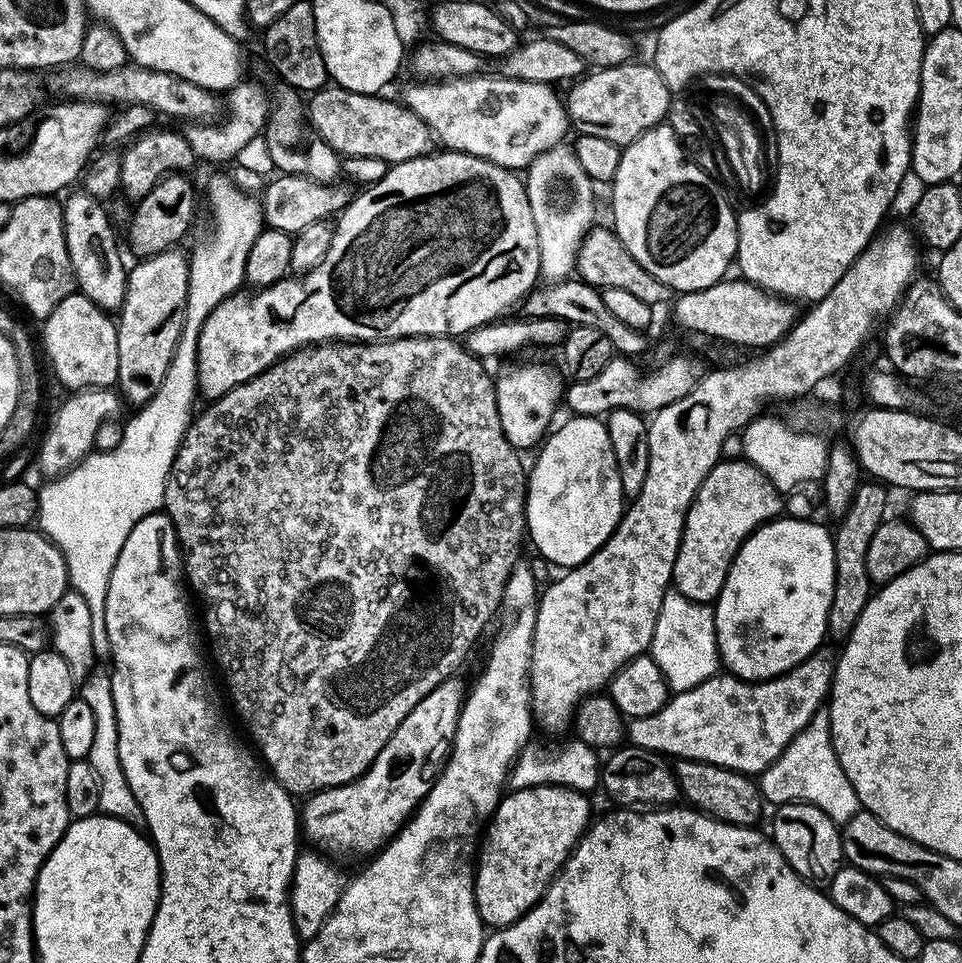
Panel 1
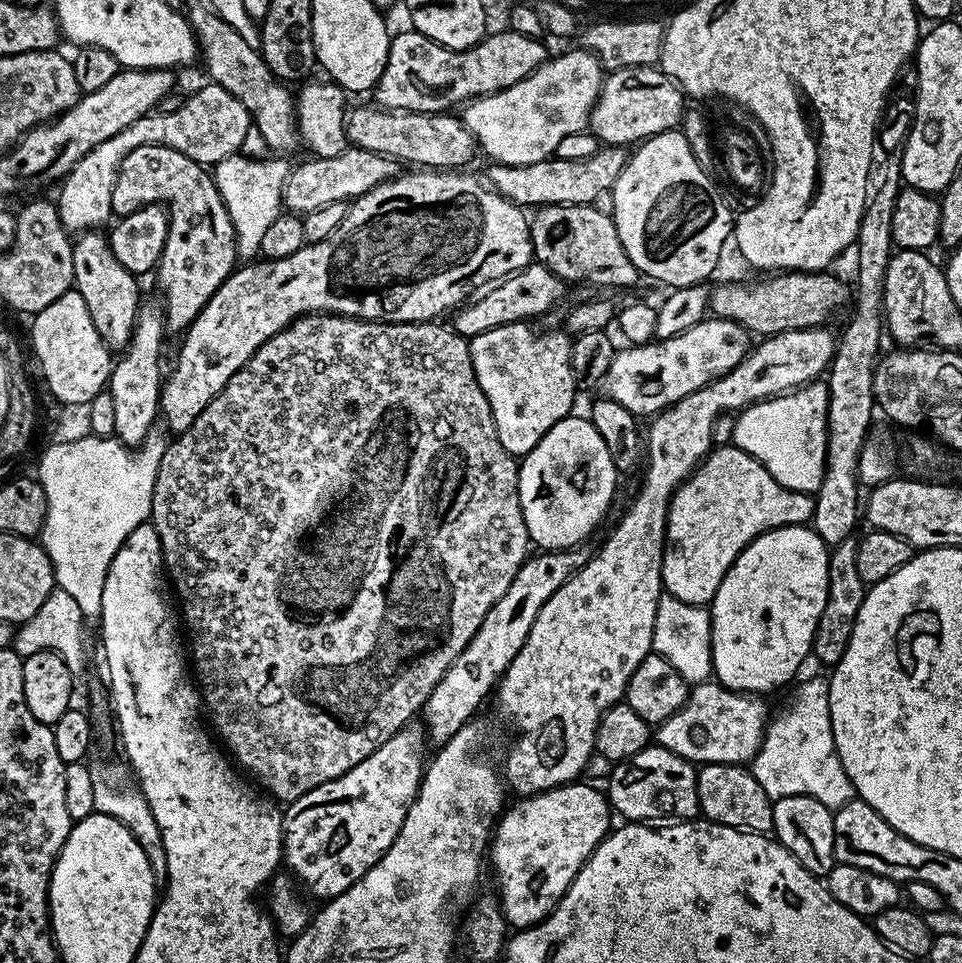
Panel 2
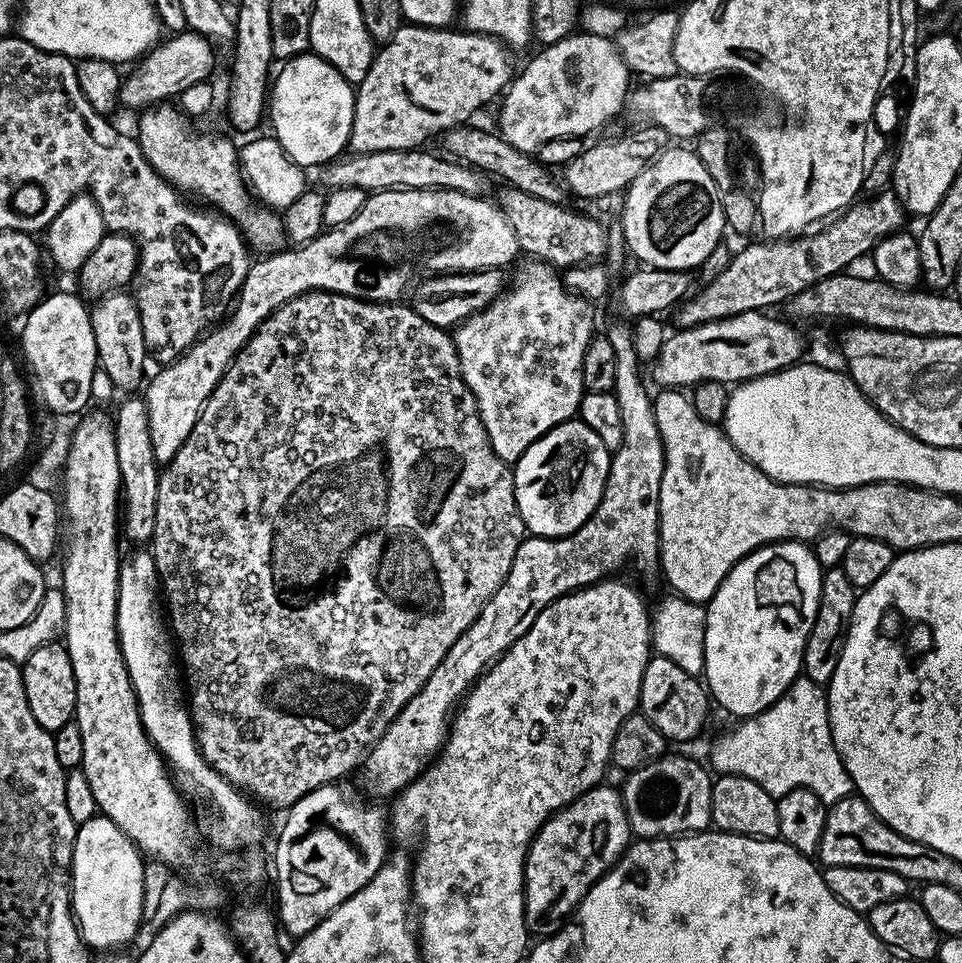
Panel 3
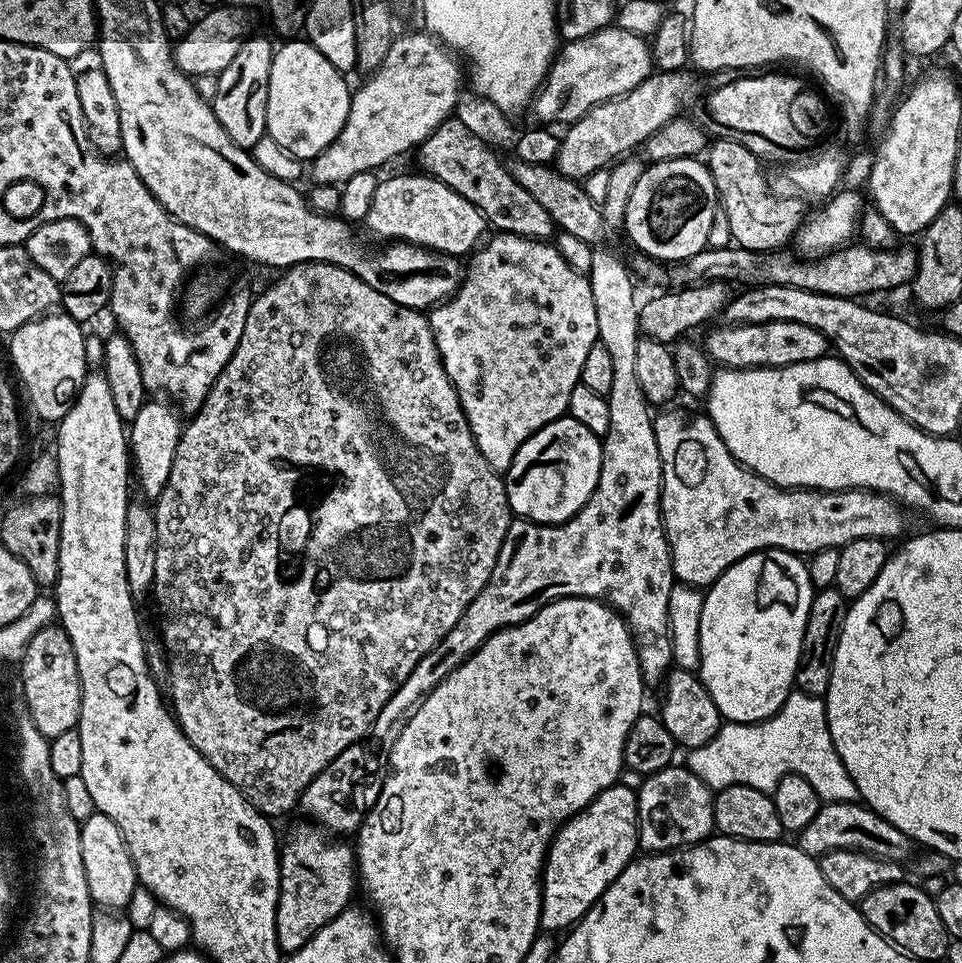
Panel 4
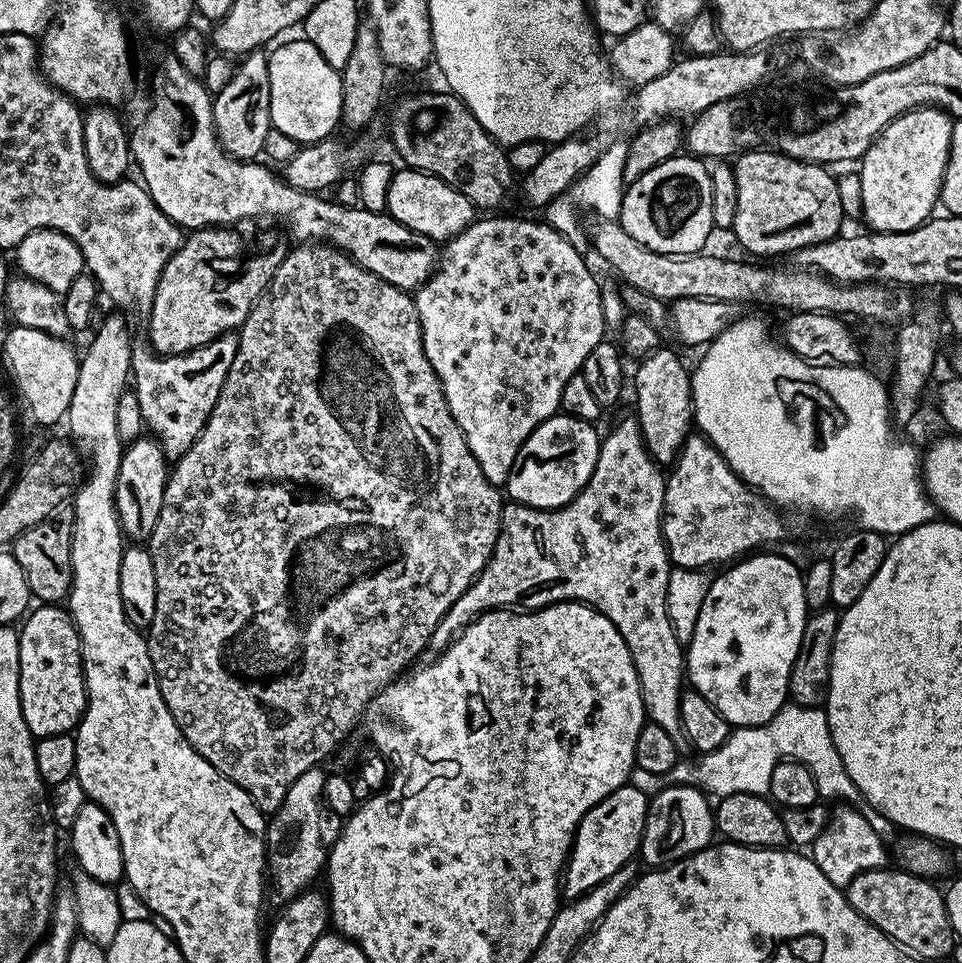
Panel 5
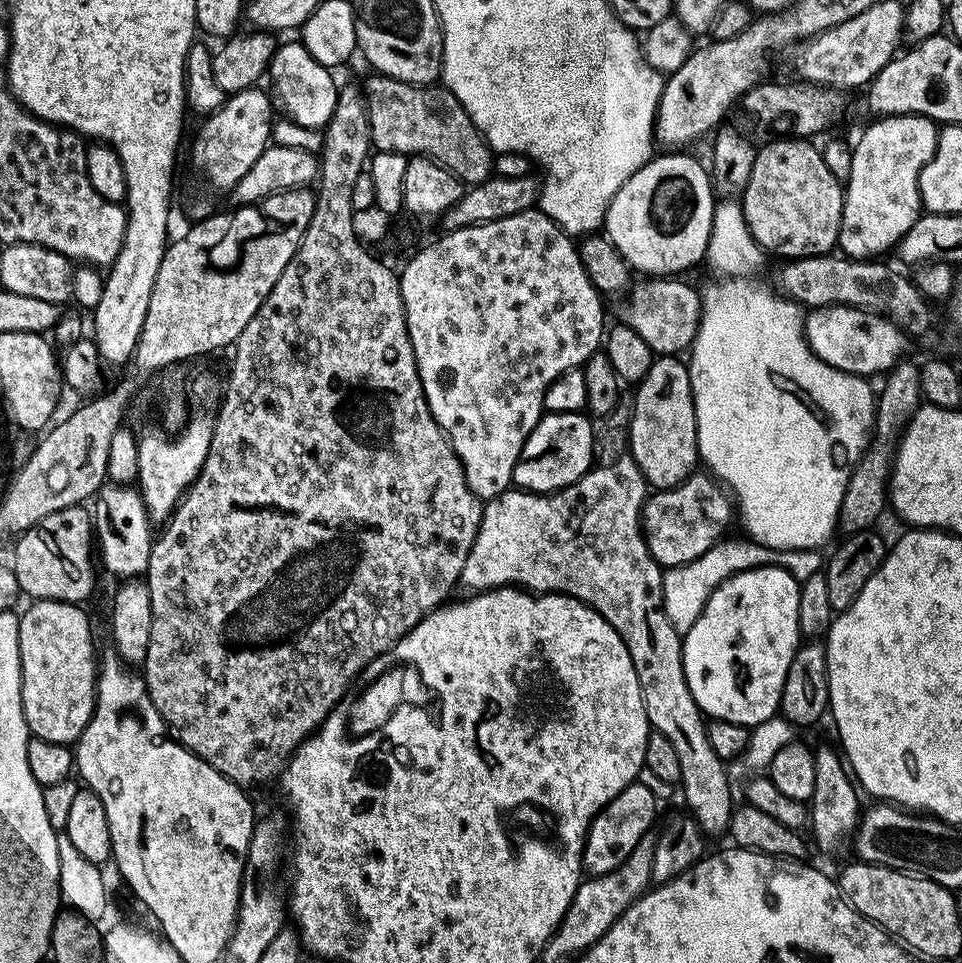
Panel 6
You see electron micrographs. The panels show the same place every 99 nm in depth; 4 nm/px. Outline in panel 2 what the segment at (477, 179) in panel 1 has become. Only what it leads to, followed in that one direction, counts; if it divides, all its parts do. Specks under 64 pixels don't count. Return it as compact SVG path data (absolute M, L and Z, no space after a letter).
M408 170L403 174L395 176L385 184L374 186L366 194L356 197L348 204L346 218L325 240L305 243L294 254L286 258L270 260L267 258L257 259L255 262L248 262L245 266L237 267L218 286L216 293L210 298L210 302L200 311L198 318L194 318L192 325L183 333L184 341L180 344L180 357L176 360L176 365L172 368L172 373L167 373L160 389L160 411L162 420L173 428L173 433L185 432L190 425L202 414L202 410L213 398L221 392L234 378L234 374L242 365L257 352L264 343L274 334L278 334L287 324L292 324L300 316L311 316L313 314L331 314L334 316L352 316L355 320L378 320L381 324L422 324L435 321L440 318L443 312L451 313L459 309L473 294L479 293L485 286L493 282L499 282L505 276L510 276L517 272L519 268L525 268L533 263L534 253L532 250L532 230L529 217L521 205L510 202L506 197L498 195L483 179L471 176L468 170Z

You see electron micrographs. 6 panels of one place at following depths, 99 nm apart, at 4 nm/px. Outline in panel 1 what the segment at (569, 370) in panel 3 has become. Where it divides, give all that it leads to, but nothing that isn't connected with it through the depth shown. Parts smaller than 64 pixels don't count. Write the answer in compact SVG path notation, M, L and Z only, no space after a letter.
M520 364L517 368L502 373L500 377L495 377L498 418L502 422L506 438L517 450L535 449L553 427L552 415L555 414L556 407L559 404L561 407L562 404L561 377L557 376L540 364Z

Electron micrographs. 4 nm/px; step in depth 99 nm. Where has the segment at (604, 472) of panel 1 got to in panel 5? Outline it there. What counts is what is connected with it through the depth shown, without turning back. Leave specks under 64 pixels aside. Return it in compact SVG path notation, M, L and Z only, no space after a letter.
M567 414L543 420L526 438L514 458L506 485L507 499L531 508L554 509L570 503L586 486L600 453L601 437L596 436L592 428L595 427L589 421Z

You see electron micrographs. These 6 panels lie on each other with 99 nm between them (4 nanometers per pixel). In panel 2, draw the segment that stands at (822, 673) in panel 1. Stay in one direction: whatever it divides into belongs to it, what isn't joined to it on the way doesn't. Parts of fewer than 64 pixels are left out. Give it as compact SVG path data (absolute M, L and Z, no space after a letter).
M719 682L697 684L673 716L655 725L655 743L697 766L747 765L756 757L770 723L770 711L764 700L767 699L763 695L735 692Z

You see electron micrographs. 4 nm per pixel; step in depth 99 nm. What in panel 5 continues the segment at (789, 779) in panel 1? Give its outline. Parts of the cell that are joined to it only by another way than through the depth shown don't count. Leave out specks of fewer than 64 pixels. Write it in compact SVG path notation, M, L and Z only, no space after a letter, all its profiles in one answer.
M788 702L780 708L774 718L764 724L749 724L737 727L718 746L718 750L710 750L695 757L696 764L677 762L670 773L677 784L693 784L713 797L730 794L754 794L768 796L770 790L770 774L774 774L774 766L784 760L799 760L814 774L821 797L833 796L833 801L847 802L856 808L866 822L870 822L874 834L884 836L889 831L888 819L881 814L854 786L850 774L846 774L846 766L842 766L842 758L838 758L838 750L832 741L832 731L828 725L828 713L824 708L807 708Z

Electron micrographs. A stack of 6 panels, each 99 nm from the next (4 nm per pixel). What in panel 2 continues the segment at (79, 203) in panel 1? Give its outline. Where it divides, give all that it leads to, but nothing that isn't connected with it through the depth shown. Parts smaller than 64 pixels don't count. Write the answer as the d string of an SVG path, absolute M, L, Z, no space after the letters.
M93 230L75 237L72 245L74 254L74 290L82 294L86 310L90 310L90 319L94 321L94 330L102 342L113 353L120 354L127 349L136 329L138 310L142 303L137 277L114 258L108 244L108 236L103 231Z

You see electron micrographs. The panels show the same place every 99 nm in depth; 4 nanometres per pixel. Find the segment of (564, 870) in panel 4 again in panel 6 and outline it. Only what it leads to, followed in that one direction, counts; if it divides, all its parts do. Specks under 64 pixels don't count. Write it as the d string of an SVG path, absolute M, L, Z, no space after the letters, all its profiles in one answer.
M643 782L626 786L618 798L611 802L588 825L584 836L584 867L588 876L601 876L626 862L630 850L642 842L644 836L653 831L652 823L656 820L656 796Z

